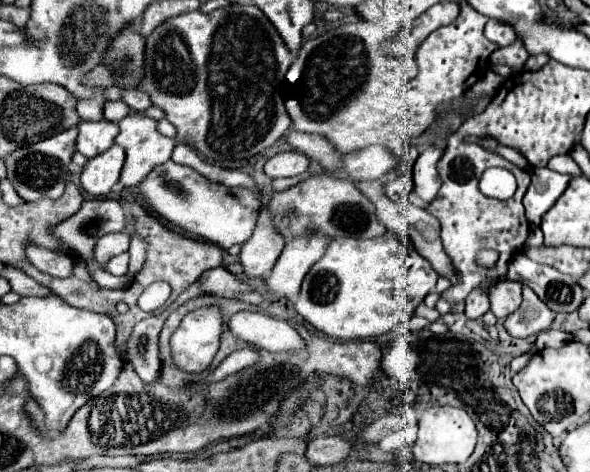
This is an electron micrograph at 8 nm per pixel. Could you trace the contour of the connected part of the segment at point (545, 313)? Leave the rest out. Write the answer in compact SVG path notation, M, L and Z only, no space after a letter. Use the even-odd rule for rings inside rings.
M522 286L522 304L520 308L504 320L506 330L516 338L528 338L552 328L554 312L542 304L542 300L532 292L532 288Z

